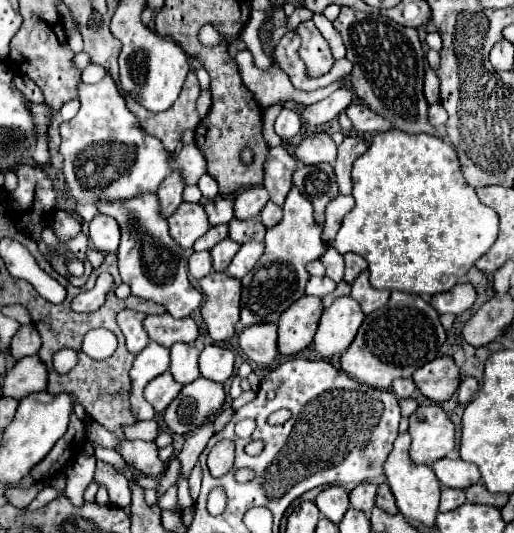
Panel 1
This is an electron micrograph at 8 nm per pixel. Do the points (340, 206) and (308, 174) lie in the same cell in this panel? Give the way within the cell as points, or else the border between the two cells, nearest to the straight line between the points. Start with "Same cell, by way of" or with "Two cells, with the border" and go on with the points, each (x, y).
Two cells, with the border (322, 226), (324, 225), (326, 219), (325, 211), (327, 205), (340, 194)

